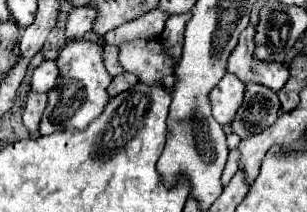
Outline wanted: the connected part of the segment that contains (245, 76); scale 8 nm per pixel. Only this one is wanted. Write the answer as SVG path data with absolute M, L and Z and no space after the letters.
M256 25L248 26L239 36L238 48L230 54L228 70L234 72L242 82L260 82L272 90L280 90L288 76L290 68L284 62L264 62L254 60L254 40Z

